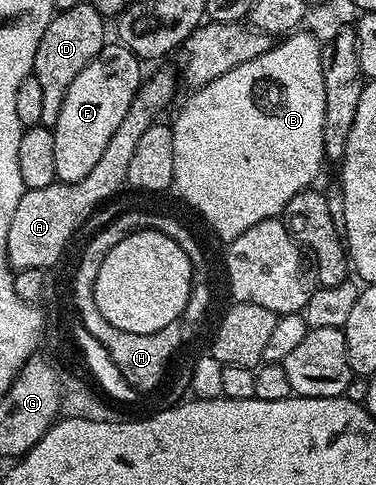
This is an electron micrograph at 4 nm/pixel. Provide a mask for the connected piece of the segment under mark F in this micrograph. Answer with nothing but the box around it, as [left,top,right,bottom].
[52,43,143,183]

